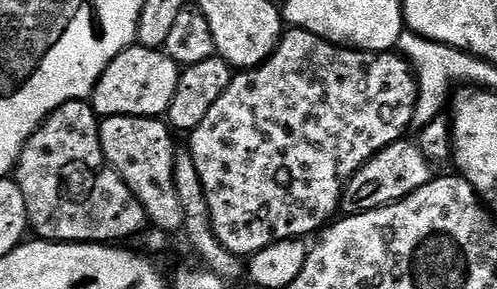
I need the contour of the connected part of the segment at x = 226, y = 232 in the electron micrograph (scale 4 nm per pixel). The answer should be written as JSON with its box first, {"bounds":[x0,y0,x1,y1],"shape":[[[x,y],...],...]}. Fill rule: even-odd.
{"bounds":[187,28,417,256],"shape":[[[289,28],[281,35],[281,42],[273,50],[267,61],[250,70],[234,73],[227,92],[215,100],[211,112],[188,135],[187,149],[195,156],[195,168],[199,168],[199,180],[203,180],[203,192],[207,192],[207,208],[211,212],[211,224],[219,244],[238,256],[252,256],[263,252],[276,242],[291,242],[308,239],[308,234],[316,235],[338,213],[341,197],[349,177],[371,156],[383,148],[402,141],[413,126],[413,117],[417,114],[417,80],[412,65],[408,66],[397,52],[374,52],[371,50],[351,50],[348,46],[337,46],[323,40],[306,30]]]}

